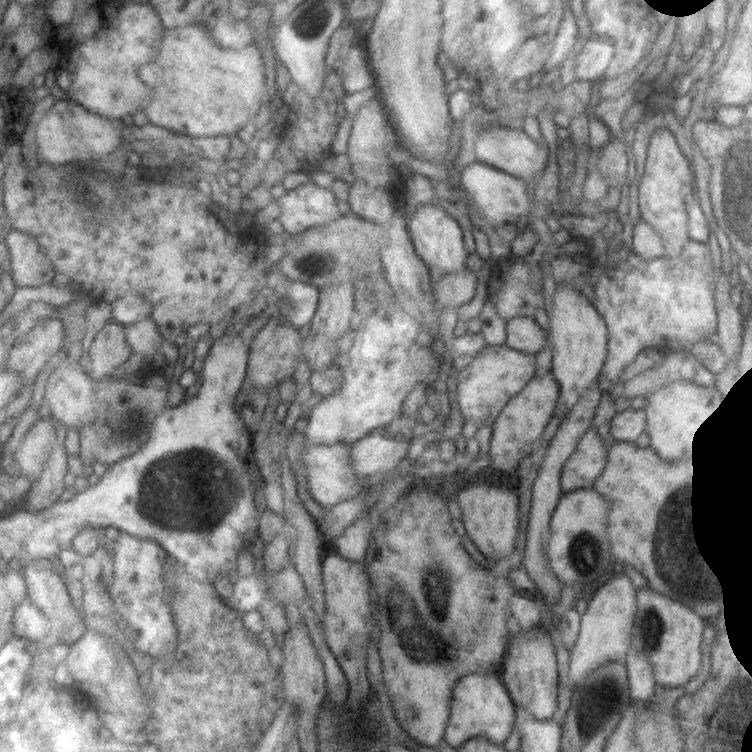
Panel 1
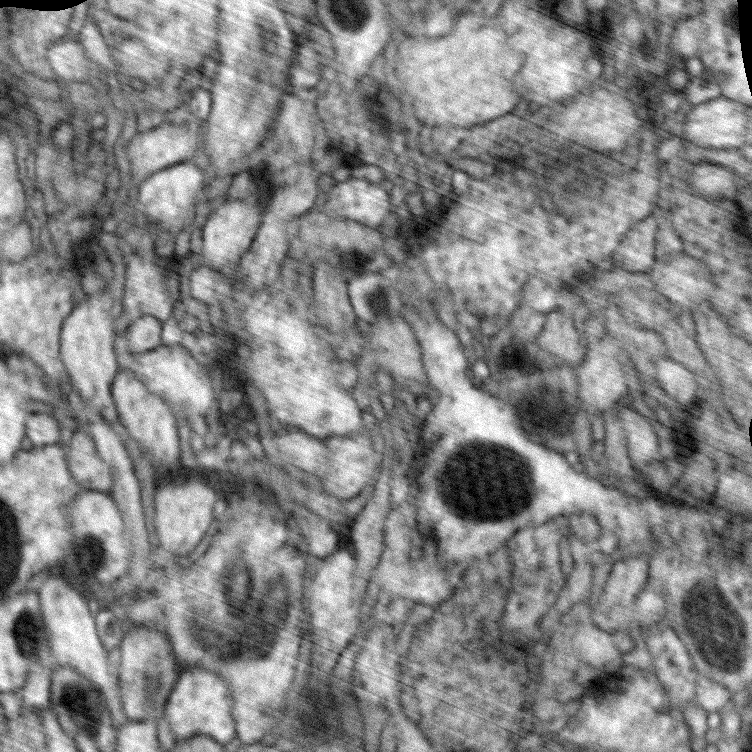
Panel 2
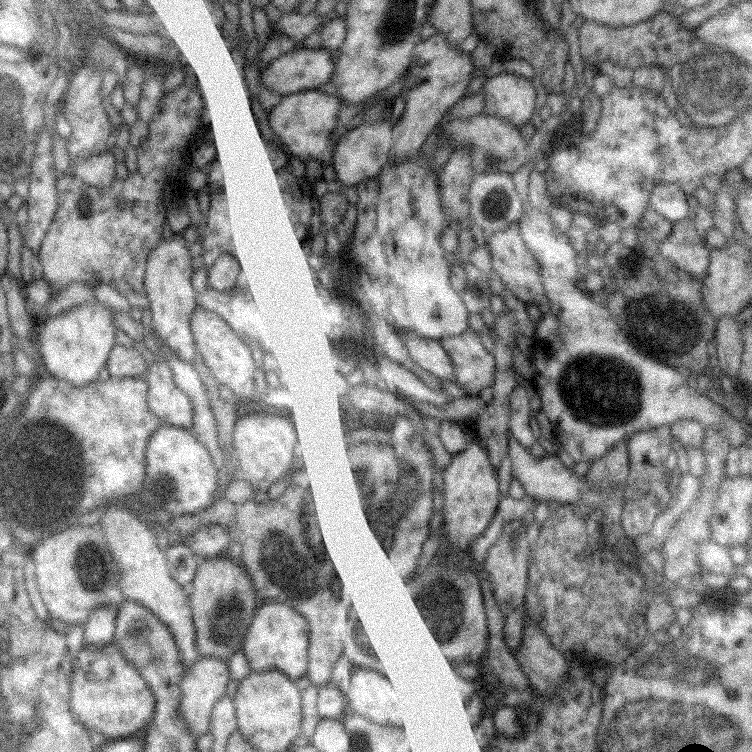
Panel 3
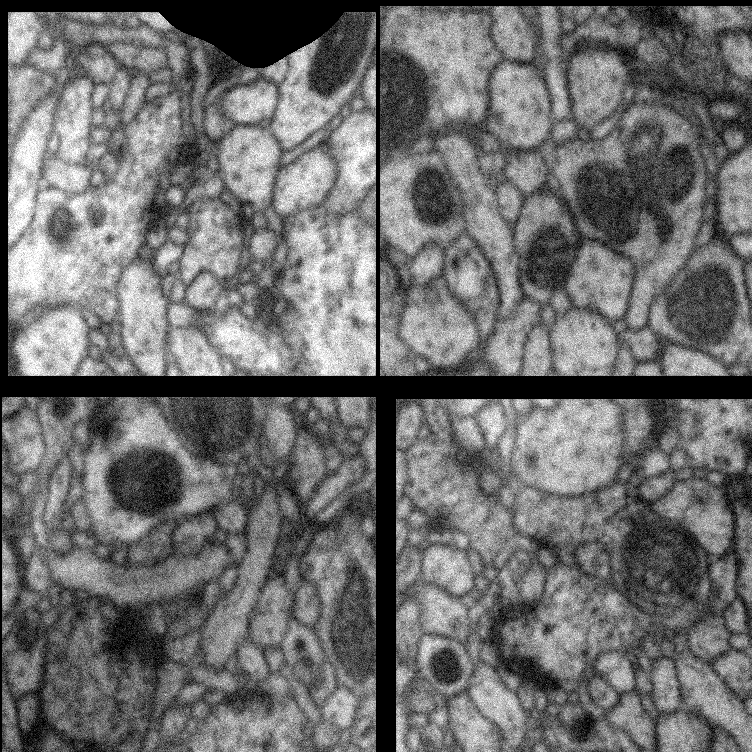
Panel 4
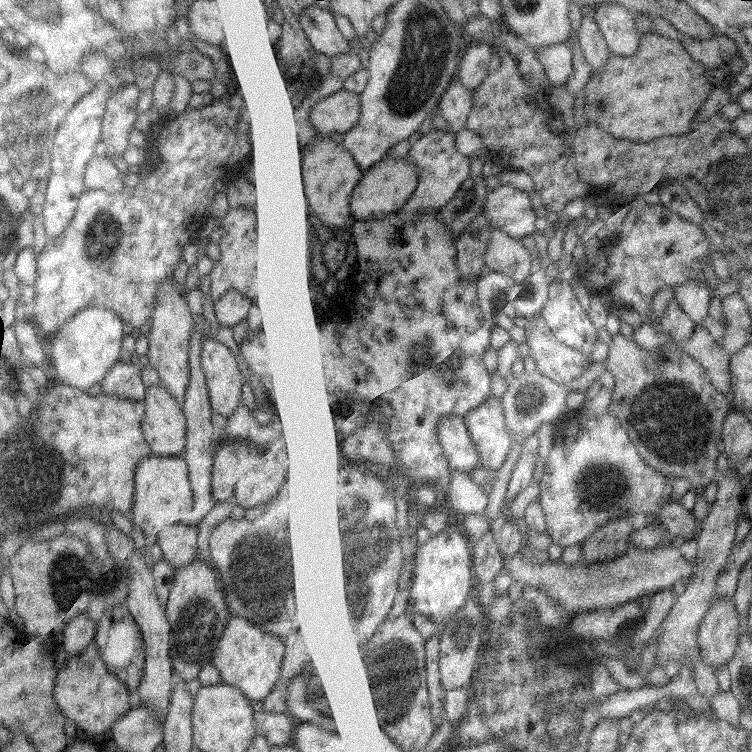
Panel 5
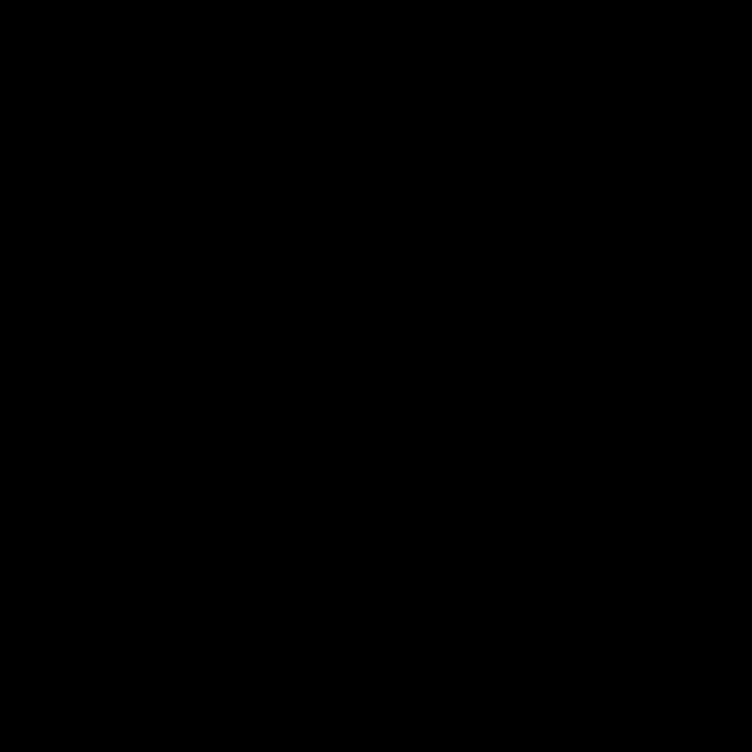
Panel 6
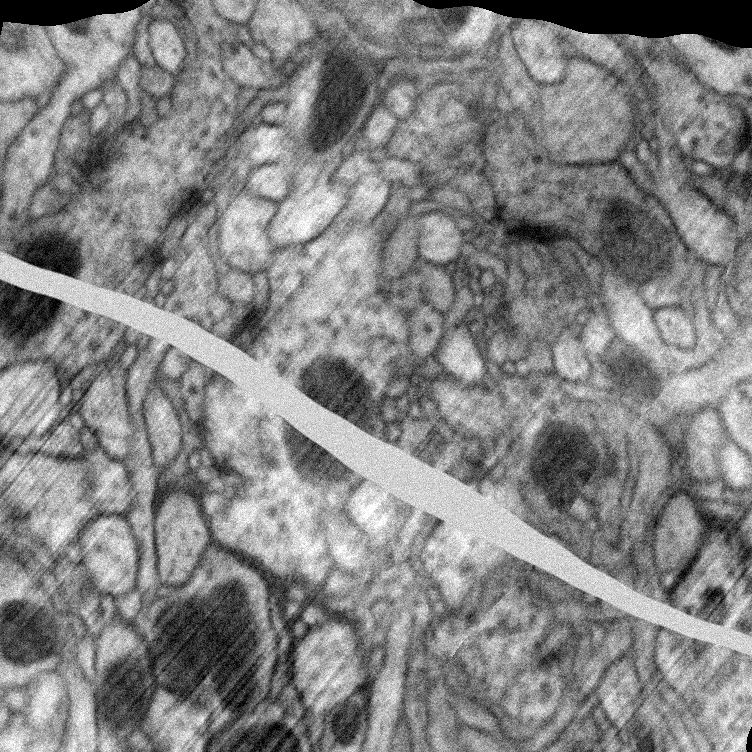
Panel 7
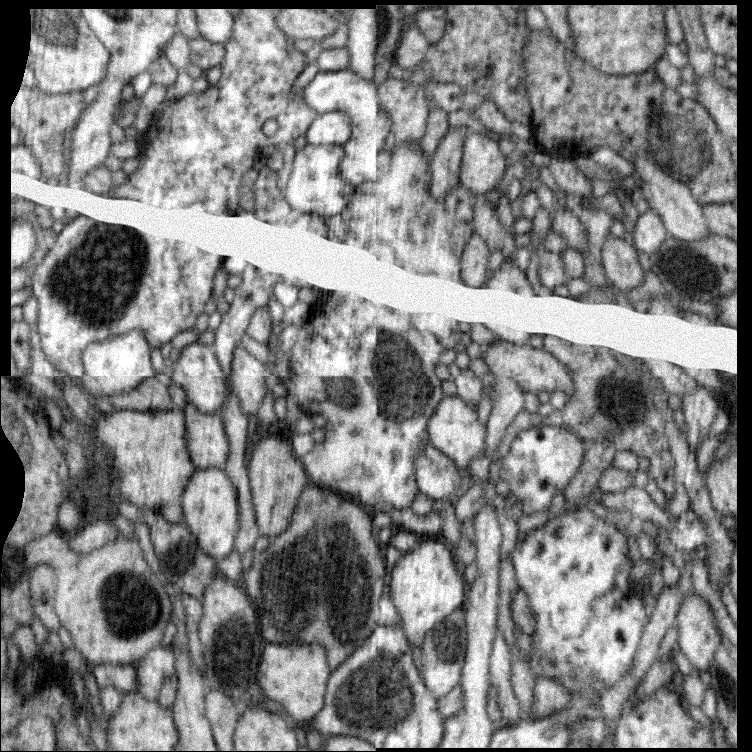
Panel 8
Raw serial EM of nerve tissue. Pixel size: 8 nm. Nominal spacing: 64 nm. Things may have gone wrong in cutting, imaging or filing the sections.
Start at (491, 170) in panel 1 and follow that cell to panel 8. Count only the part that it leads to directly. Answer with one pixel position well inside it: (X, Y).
(316, 187)

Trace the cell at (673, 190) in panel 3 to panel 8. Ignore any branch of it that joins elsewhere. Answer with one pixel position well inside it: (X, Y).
(649, 233)

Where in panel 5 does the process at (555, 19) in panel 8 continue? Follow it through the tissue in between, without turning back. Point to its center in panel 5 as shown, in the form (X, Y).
(596, 51)

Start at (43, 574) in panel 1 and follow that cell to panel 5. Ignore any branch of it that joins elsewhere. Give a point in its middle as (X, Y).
(719, 635)

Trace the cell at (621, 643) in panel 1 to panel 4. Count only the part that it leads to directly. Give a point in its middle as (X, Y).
(489, 230)

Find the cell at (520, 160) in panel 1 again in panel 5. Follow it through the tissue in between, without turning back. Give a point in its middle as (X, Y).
(339, 113)

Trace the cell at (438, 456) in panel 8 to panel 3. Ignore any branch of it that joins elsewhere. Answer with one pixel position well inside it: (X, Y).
(430, 355)

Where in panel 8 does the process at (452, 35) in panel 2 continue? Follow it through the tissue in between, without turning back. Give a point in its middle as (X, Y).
(619, 29)

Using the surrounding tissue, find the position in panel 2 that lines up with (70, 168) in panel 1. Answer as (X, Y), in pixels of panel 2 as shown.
(592, 155)

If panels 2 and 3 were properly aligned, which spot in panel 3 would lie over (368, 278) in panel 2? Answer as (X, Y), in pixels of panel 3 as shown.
(494, 179)

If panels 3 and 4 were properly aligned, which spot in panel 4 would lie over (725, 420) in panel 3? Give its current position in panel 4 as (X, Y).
(272, 515)

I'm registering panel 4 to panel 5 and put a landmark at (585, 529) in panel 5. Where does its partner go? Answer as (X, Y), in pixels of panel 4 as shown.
(134, 525)

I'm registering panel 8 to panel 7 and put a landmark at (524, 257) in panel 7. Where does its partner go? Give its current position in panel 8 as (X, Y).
(566, 175)

